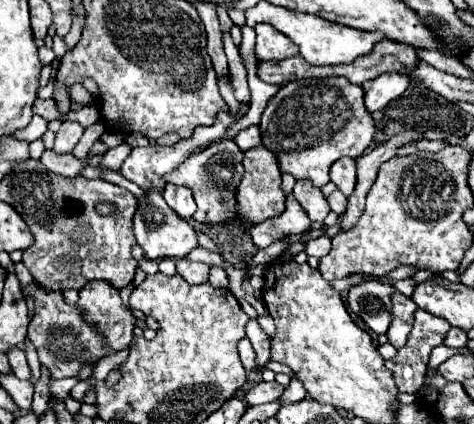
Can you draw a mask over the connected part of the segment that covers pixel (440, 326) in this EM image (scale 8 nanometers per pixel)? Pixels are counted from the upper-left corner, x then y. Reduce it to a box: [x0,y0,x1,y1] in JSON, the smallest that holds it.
[386,310,450,392]

